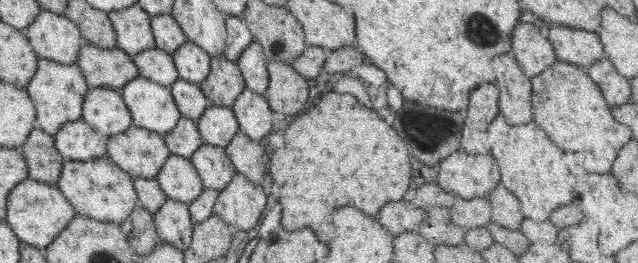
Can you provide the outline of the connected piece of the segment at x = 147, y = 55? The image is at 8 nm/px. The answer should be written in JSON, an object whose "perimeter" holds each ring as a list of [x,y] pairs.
{"perimeter":[[[160,48],[141,51],[132,57],[138,68],[139,75],[154,83],[170,88],[178,79],[178,70],[170,52]]]}

